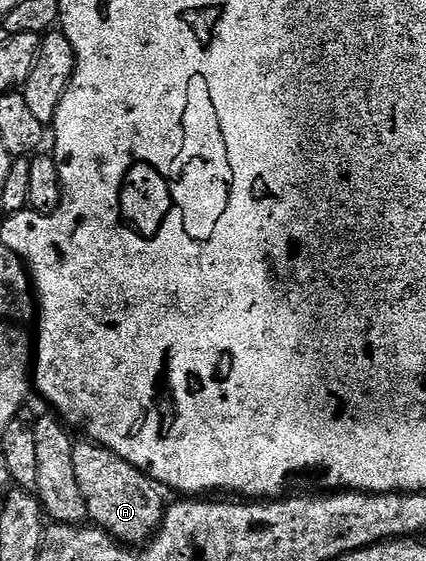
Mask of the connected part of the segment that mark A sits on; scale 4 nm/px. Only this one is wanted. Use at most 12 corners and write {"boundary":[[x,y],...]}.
{"boundary":[[75,442],[89,522],[123,545],[158,534],[163,492],[107,447]]}

